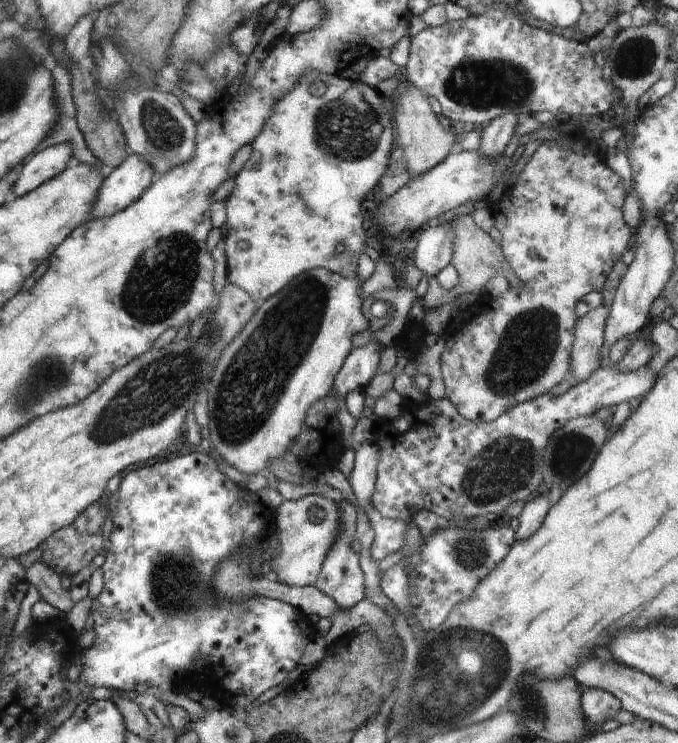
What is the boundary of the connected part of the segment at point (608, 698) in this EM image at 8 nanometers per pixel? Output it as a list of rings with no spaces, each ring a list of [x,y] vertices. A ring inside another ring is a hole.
[[[587,687],[582,689],[580,702],[585,720],[592,724],[612,720],[623,709],[620,700],[604,689]]]

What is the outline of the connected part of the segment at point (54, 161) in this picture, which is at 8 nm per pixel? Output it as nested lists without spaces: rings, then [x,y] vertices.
[[[56,144],[56,146],[48,146],[36,152],[23,164],[20,176],[10,192],[10,197],[24,196],[48,182],[70,164],[73,160],[72,156],[70,144]]]

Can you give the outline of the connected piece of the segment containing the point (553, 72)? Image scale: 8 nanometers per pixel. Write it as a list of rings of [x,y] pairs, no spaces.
[[[496,2],[490,8],[485,8],[484,14],[424,28],[410,37],[411,49],[404,67],[404,79],[426,95],[436,98],[446,118],[464,124],[478,124],[480,127],[508,112],[530,116],[536,111],[548,110],[557,116],[562,114],[564,118],[576,121],[602,114],[610,108],[617,109],[621,105],[623,99],[617,95],[617,87],[612,80],[607,82],[603,79],[602,67],[594,62],[594,54],[588,50],[586,42],[576,42],[532,27],[520,20],[518,15],[518,12],[508,12],[504,2]]]

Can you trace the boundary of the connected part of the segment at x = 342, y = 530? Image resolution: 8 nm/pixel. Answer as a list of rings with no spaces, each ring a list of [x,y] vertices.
[[[342,498],[338,504],[340,508],[340,526],[338,526],[338,538],[334,540],[330,552],[326,554],[326,560],[321,565],[314,586],[326,596],[330,596],[338,608],[352,608],[356,606],[364,597],[364,580],[363,574],[358,562],[359,555],[353,550],[353,542],[358,539],[356,536],[356,506],[345,498]]]

